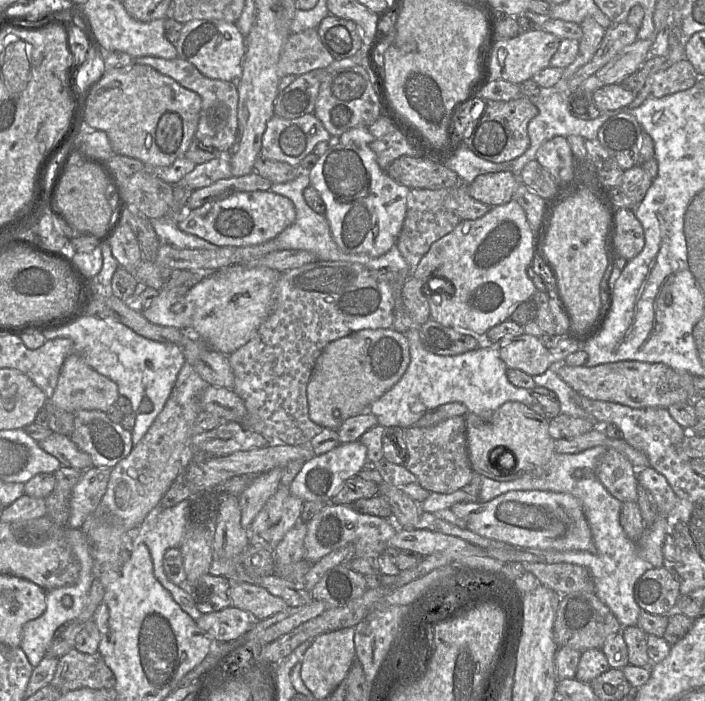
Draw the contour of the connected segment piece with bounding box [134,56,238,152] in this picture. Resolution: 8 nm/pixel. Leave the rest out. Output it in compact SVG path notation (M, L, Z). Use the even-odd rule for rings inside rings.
M153 56L134 58L134 64L149 65L163 75L166 75L181 86L197 93L202 100L202 106L195 138L206 146L213 146L221 152L229 152L233 147L238 131L238 89L237 82L210 79L204 76L194 65L177 57L164 59Z

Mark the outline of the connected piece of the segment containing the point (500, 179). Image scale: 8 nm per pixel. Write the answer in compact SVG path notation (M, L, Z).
M510 171L488 173L477 176L467 186L467 191L475 200L496 207L513 199L519 183L519 175Z

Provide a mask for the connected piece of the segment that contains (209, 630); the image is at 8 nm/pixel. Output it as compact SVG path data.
M233 606L220 611L201 614L195 620L197 626L214 642L228 642L240 638L258 621L253 614Z

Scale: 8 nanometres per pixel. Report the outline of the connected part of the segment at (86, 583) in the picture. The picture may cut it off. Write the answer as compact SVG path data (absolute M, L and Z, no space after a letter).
M64 527L64 538L79 564L79 576L75 584L46 591L46 610L23 626L20 648L24 651L33 668L37 667L46 655L56 631L64 624L76 620L84 609L93 581L93 561L87 538L80 528Z

